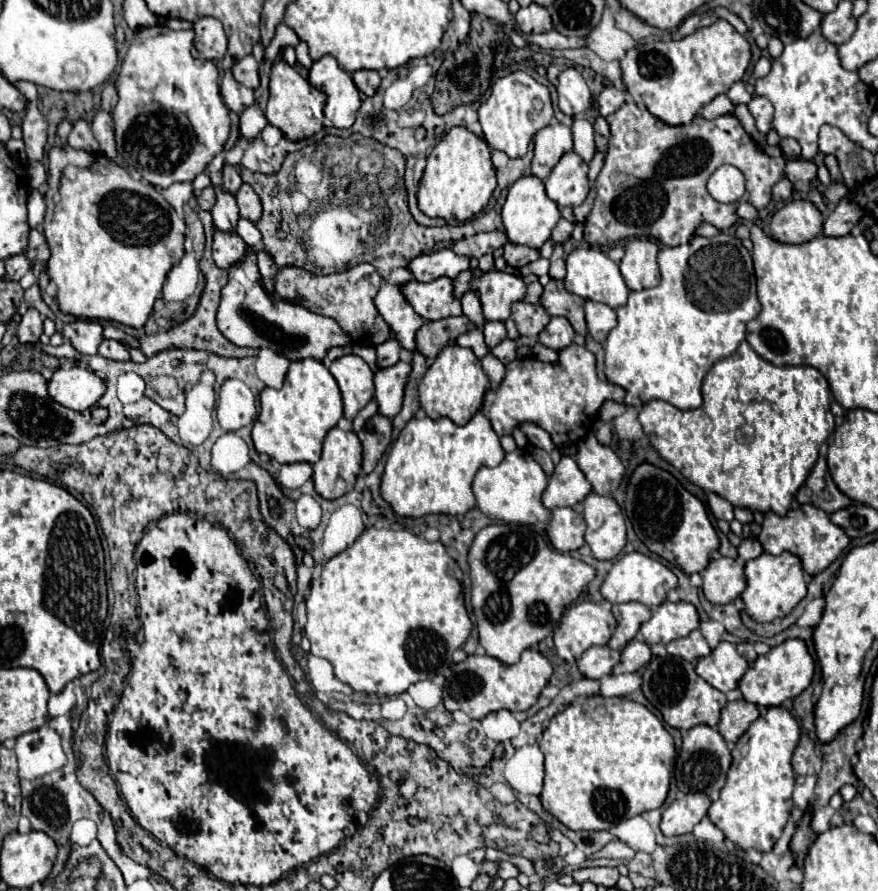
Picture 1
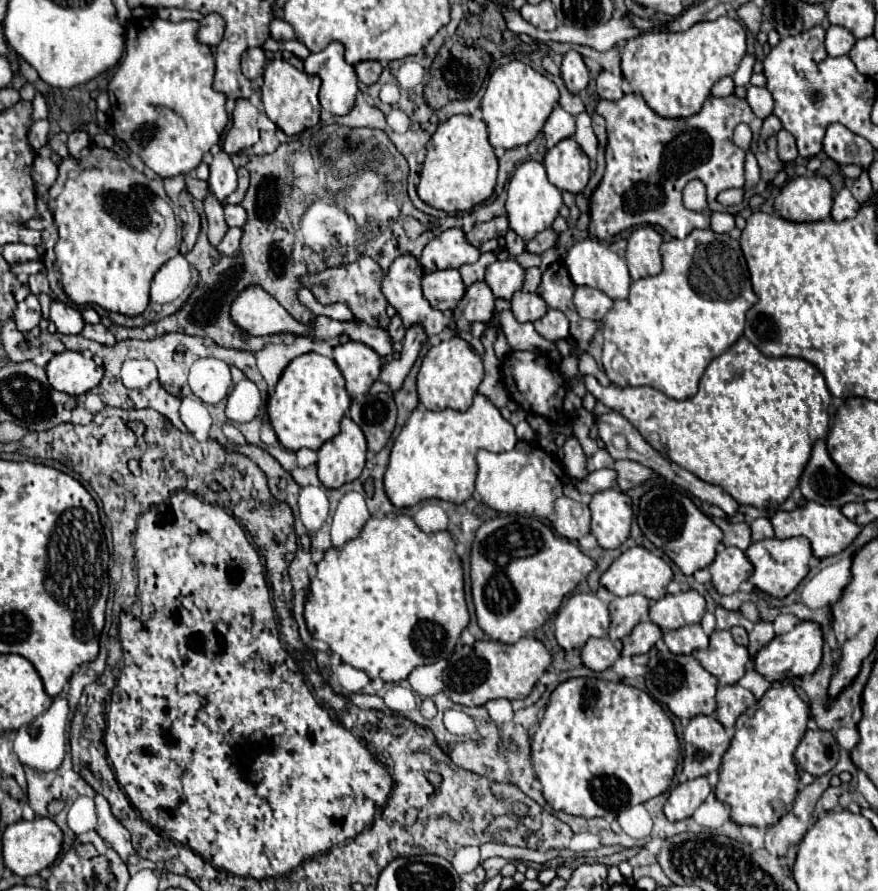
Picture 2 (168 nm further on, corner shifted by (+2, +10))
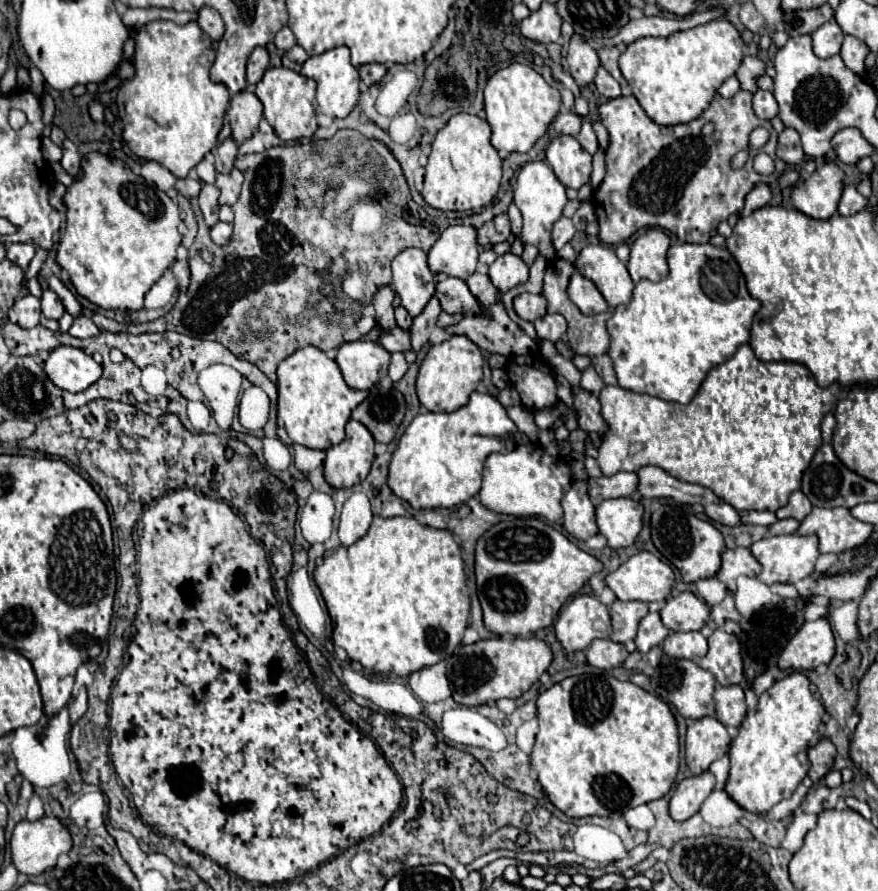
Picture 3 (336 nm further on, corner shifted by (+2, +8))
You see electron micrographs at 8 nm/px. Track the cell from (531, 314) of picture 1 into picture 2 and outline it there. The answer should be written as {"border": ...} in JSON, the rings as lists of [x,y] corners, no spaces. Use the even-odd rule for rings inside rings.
{"border":[[[517,292],[511,298],[513,304],[513,316],[519,322],[535,322],[547,312],[547,304],[539,294],[527,294],[527,292]]]}

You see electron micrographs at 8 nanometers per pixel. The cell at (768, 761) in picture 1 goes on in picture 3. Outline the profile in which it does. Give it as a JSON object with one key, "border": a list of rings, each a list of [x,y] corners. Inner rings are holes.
{"border":[[[791,672],[789,676],[777,680],[769,690],[765,690],[759,696],[757,706],[747,712],[745,720],[739,726],[737,738],[731,742],[729,750],[729,760],[731,760],[731,770],[729,778],[725,782],[725,792],[747,812],[765,816],[769,810],[779,804],[781,800],[789,798],[795,788],[801,784],[801,780],[807,776],[809,770],[809,760],[807,760],[807,750],[811,742],[817,742],[817,732],[821,726],[821,718],[825,714],[825,708],[817,698],[813,698],[809,690],[809,680],[801,672]]]}

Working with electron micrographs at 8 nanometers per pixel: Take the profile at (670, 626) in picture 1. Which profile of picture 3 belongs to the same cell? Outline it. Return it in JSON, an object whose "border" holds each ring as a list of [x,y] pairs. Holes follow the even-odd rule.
{"border":[[[693,592],[669,598],[659,614],[669,630],[701,630],[709,622],[709,606]]]}

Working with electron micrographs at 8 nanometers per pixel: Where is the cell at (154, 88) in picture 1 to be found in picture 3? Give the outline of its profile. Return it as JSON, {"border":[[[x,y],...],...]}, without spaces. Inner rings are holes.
{"border":[[[155,20],[139,28],[133,38],[135,74],[119,86],[119,96],[123,102],[123,140],[139,158],[159,162],[177,178],[185,178],[189,170],[195,168],[217,144],[217,134],[223,128],[223,118],[231,100],[229,90],[223,84],[209,80],[215,50],[209,36],[205,36],[197,22],[179,26],[171,20]]]}

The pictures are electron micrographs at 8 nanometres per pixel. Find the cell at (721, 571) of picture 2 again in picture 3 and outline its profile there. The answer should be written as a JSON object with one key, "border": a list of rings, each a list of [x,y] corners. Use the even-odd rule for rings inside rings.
{"border":[[[733,548],[725,550],[721,554],[721,568],[715,574],[717,580],[721,580],[731,592],[735,592],[735,580],[737,576],[757,576],[761,572],[761,564],[755,560],[749,548]]]}

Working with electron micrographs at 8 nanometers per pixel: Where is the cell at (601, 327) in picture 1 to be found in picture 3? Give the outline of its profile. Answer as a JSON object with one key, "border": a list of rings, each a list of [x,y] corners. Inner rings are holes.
{"border":[[[577,272],[571,276],[571,282],[569,282],[569,298],[587,316],[609,310],[609,304],[605,302],[605,298],[597,290],[597,286],[591,280],[579,276]]]}

